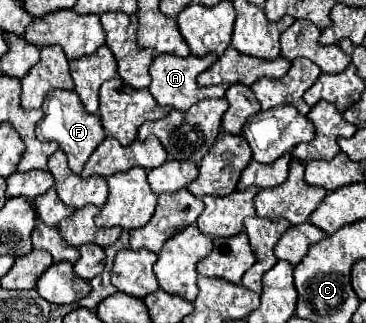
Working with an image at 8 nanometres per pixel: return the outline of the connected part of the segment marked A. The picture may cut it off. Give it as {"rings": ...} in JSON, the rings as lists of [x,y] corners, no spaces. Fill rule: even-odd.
{"rings":[[[158,54],[150,64],[152,82],[150,82],[148,90],[158,100],[158,104],[162,104],[162,106],[170,104],[170,108],[176,108],[176,110],[188,110],[190,106],[194,106],[196,102],[200,102],[204,98],[222,98],[226,94],[226,90],[228,90],[228,84],[202,88],[196,82],[196,76],[200,72],[204,72],[210,64],[214,64],[216,58],[218,56],[214,56],[214,54],[206,54],[206,56],[192,56],[190,54],[186,58],[180,58],[180,56],[174,56],[174,54]]]}

